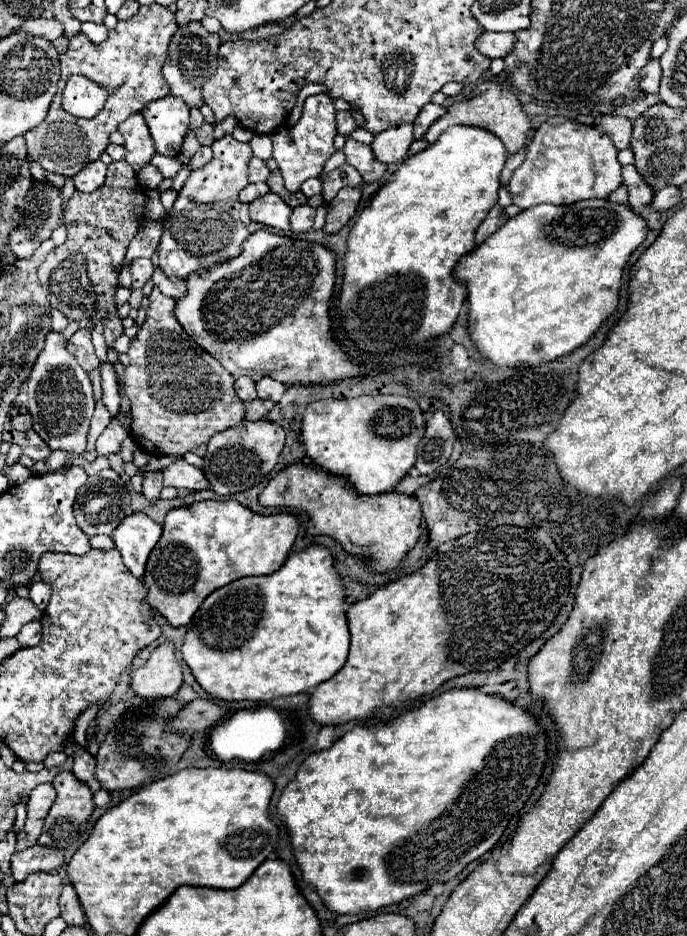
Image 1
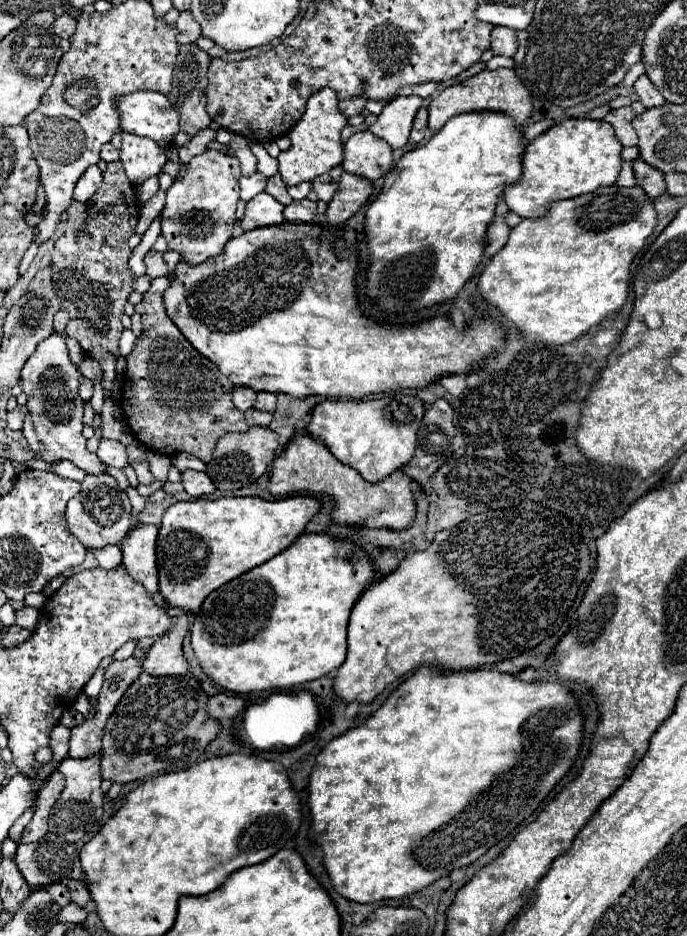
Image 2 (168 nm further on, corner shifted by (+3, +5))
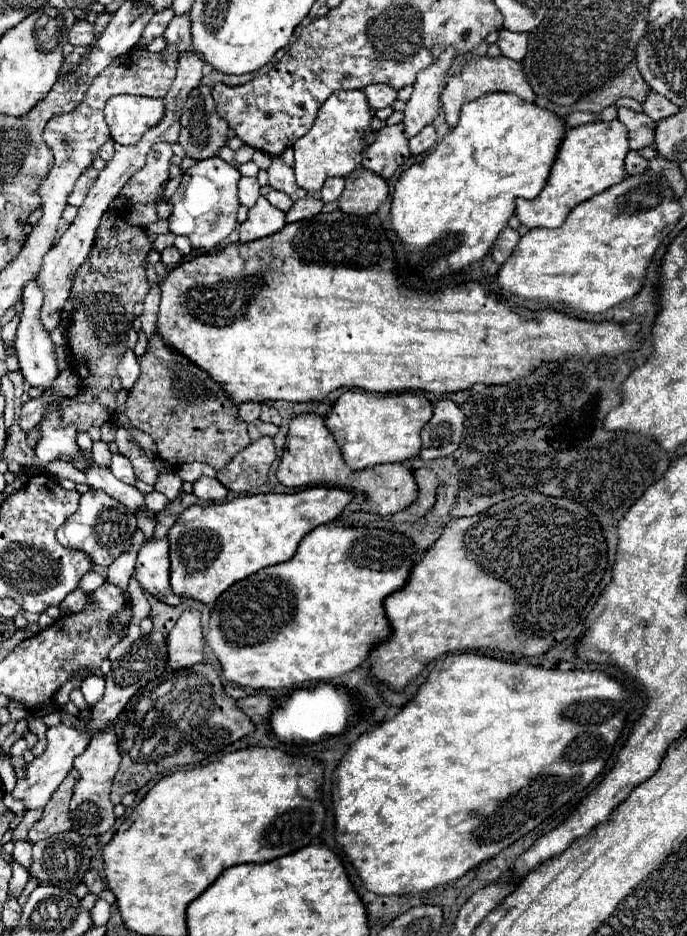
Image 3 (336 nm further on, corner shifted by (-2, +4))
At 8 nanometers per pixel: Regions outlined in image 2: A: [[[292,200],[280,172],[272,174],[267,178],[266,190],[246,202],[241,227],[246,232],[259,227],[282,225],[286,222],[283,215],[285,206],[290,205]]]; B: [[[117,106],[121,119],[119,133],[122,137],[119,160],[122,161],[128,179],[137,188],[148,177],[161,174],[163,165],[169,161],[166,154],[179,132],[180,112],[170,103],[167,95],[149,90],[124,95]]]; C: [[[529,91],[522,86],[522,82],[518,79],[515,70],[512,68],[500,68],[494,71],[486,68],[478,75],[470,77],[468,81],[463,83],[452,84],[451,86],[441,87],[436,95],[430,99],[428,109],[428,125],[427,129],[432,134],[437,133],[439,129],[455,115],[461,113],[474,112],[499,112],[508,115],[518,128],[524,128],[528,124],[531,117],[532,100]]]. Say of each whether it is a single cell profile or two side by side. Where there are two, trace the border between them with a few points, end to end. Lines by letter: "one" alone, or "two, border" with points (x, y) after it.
A: two, border (264, 190), (275, 198), (285, 205)
B: two, border (120, 130), (125, 129), (134, 134), (149, 137), (166, 150)
C: one

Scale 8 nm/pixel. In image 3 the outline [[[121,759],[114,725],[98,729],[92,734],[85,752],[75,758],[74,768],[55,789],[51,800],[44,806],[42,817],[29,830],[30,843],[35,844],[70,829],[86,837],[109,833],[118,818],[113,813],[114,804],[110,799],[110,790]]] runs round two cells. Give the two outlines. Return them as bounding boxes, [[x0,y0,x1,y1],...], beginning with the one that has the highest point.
[[70,725,121,836],[28,768,79,844]]

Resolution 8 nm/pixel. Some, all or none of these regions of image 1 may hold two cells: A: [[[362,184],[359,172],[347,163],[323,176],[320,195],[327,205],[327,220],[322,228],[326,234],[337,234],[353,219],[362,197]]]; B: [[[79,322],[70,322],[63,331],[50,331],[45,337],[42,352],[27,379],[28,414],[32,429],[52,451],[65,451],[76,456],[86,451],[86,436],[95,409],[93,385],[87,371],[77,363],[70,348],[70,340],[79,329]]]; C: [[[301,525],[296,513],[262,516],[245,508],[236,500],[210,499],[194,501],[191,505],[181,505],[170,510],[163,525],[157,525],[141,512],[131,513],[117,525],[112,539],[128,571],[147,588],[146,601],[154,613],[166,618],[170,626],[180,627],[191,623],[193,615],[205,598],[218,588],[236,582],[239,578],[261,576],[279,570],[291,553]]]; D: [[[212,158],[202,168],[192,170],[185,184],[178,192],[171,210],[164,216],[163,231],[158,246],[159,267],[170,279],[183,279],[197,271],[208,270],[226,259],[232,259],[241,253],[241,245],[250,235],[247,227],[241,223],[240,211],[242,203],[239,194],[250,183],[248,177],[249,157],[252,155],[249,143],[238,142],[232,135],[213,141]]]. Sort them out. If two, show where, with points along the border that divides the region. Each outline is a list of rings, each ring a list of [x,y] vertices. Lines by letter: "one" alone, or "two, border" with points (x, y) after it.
A: two, border (360, 187), (345, 186), (328, 205)
B: one
C: two, border (162, 525), (160, 536), (147, 558), (142, 581)
D: one

